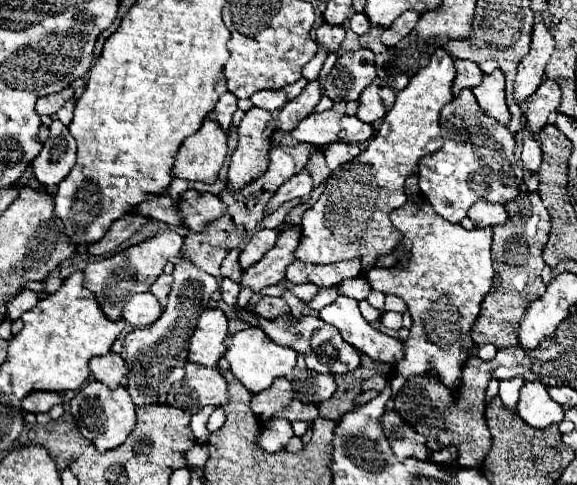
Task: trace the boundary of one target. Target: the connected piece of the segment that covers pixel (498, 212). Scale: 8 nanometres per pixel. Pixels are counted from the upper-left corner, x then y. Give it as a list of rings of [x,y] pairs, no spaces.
[[[478,202],[468,210],[468,218],[474,222],[478,228],[486,226],[496,226],[504,224],[508,220],[508,214],[502,204],[490,204],[490,202]]]

